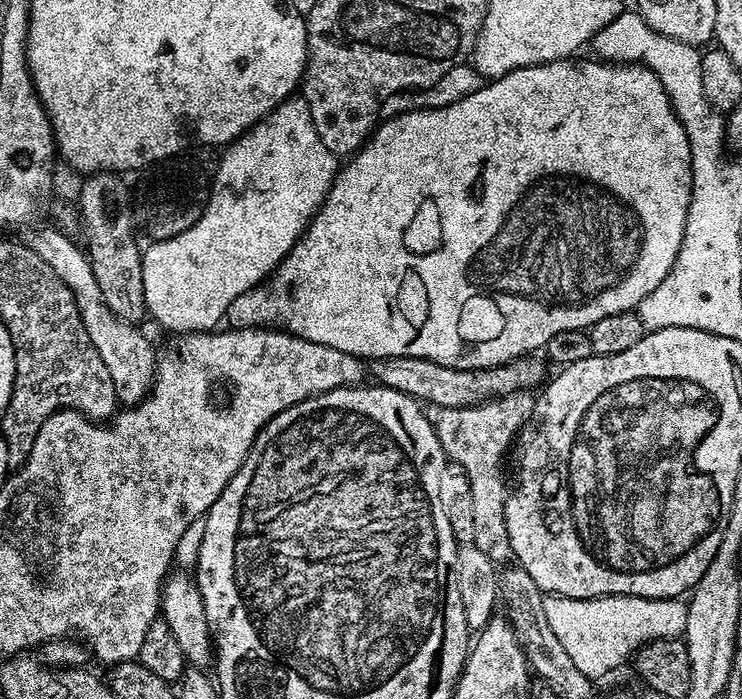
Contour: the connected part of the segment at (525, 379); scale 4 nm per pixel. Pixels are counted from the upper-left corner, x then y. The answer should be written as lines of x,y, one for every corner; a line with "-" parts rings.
529,354
520,356
516,360
509,360
507,364
500,364
496,368
458,370
450,366
442,366
438,362
430,362
426,358
391,356
371,361
367,365
366,372
383,388
405,392
417,402
423,402
425,405
436,404
437,409
461,408
471,404
483,404
485,400
495,400
497,396
505,396
511,392
535,389
535,384
539,385
545,379
545,361
535,360
536,358
535,355

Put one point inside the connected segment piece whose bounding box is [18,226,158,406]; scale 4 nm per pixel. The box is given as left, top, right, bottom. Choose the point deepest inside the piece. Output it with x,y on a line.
129,356

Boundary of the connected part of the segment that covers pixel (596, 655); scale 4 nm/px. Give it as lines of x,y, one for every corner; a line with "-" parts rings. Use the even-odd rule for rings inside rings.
555,594
544,597
546,622
554,630
558,642
574,661
582,674
593,678
604,676
631,661
636,651
652,640
674,640
683,637
686,630
688,605
677,598
642,598
605,594
589,600
575,600

